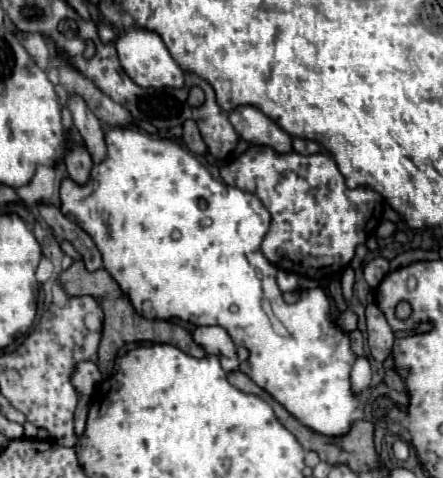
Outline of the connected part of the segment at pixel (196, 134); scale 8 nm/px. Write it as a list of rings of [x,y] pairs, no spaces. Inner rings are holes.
[[[186,121],[184,123],[184,133],[182,133],[182,139],[186,143],[186,147],[192,151],[192,153],[206,153],[206,145],[200,137],[200,131],[196,127],[194,121]]]

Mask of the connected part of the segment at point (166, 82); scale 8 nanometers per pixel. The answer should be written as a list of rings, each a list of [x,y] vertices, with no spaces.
[[[134,27],[116,39],[116,51],[118,51],[120,63],[126,71],[126,75],[130,75],[130,79],[134,79],[134,83],[138,83],[140,87],[158,89],[158,87],[182,87],[184,85],[182,69],[172,59],[164,41],[156,33],[142,29],[142,27]]]

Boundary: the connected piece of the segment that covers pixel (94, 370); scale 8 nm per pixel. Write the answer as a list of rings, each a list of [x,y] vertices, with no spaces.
[[[84,361],[84,363],[78,363],[76,367],[76,373],[72,375],[72,383],[76,387],[78,393],[82,395],[90,395],[96,385],[100,385],[104,379],[100,375],[100,369],[94,361]]]

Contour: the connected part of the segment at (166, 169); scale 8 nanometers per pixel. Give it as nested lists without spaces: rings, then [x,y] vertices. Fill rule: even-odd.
[[[116,127],[106,133],[106,159],[94,163],[86,187],[74,187],[70,179],[62,179],[62,203],[70,205],[86,199],[98,205],[116,245],[104,253],[103,265],[108,269],[108,263],[112,263],[114,281],[130,297],[142,317],[178,317],[192,325],[224,327],[234,343],[238,339],[250,351],[240,371],[282,403],[290,415],[326,437],[346,435],[346,431],[350,431],[354,409],[358,409],[360,403],[360,393],[354,393],[350,383],[350,371],[356,361],[350,337],[330,319],[330,301],[320,287],[304,289],[294,305],[282,299],[282,291],[274,279],[274,265],[260,251],[262,239],[270,229],[270,213],[256,195],[216,181],[190,151],[170,138],[156,137],[138,128]],[[206,217],[212,219],[208,227],[202,225]],[[174,229],[182,233],[178,241],[170,237]],[[262,299],[268,299],[270,311],[262,309]]]

